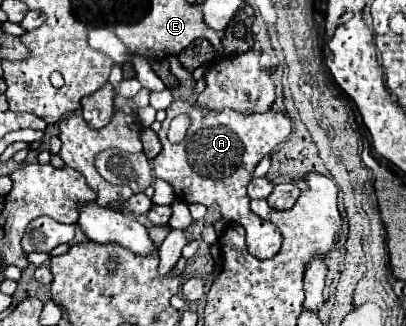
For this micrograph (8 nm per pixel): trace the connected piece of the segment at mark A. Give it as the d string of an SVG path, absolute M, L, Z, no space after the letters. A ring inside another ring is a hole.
M174 101L166 109L166 119L158 133L162 151L152 161L154 173L158 179L164 179L172 185L178 201L202 203L206 207L218 203L224 221L236 221L246 229L248 251L258 259L270 259L278 253L282 245L282 237L270 221L264 221L250 211L246 185L250 183L252 179L250 175L254 167L260 163L260 159L272 153L280 143L284 143L290 131L292 131L290 119L276 109L270 109L262 115L260 113L244 115L232 109L200 113L200 109L188 101ZM176 115L188 115L190 127L184 141L170 143L166 133L170 121Z

